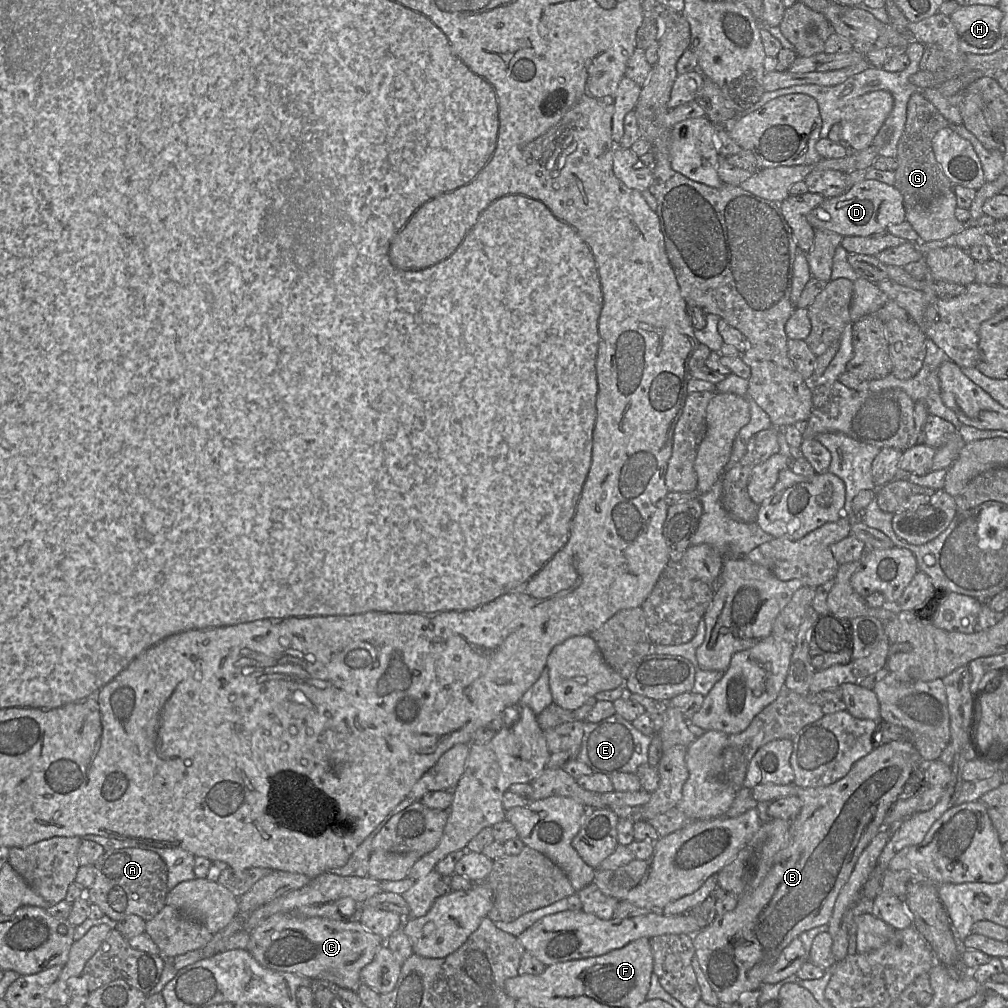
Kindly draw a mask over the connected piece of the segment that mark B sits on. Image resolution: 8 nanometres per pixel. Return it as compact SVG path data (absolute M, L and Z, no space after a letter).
M911 740L892 741L887 744L874 747L874 749L868 755L859 759L853 764L845 777L828 786L797 786L797 796L802 802L802 807L799 813L791 820L788 841L785 847L776 855L774 863L768 874L757 887L749 890L738 899L737 905L732 911L729 911L724 915L716 915L710 925L701 929L693 936L693 946L695 948L695 956L697 957L699 966L710 987L716 993L720 1003L733 1003L737 1001L743 993L760 988L765 975L776 962L782 950L787 947L793 939L799 937L802 932L817 926L828 924L832 915L835 901L841 889L848 881L861 853L871 842L874 836L881 829L884 829L883 821L890 808L904 795L909 795L908 793L911 785L918 776L922 775L925 765L926 764L923 762L921 755Z

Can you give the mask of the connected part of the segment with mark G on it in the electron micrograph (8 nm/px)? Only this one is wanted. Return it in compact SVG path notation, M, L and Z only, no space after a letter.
M920 90L914 92L907 104L906 122L904 131L897 145L897 168L894 187L903 196L905 207L922 206L937 196L953 189L953 184L945 176L938 164L933 149L932 140L935 134L950 123L939 113Z

